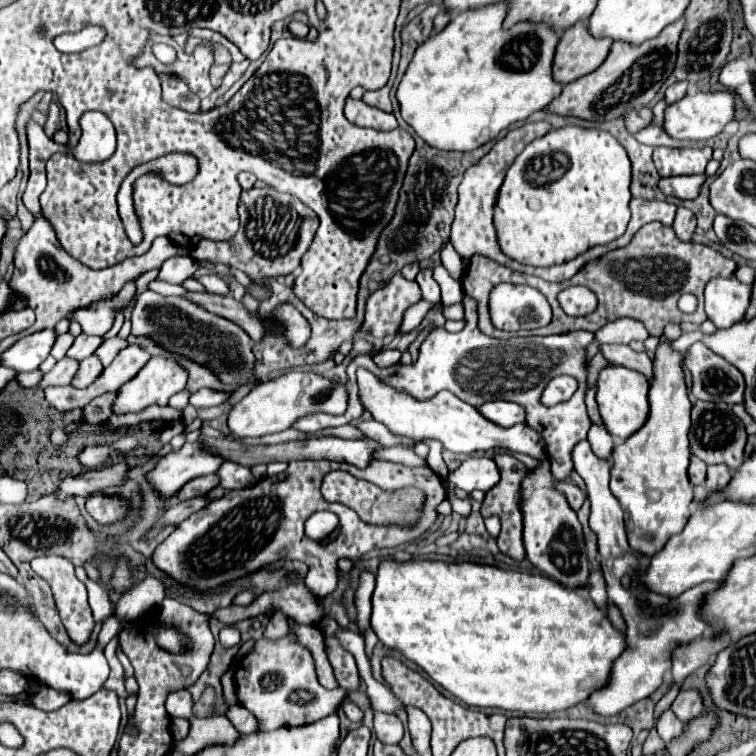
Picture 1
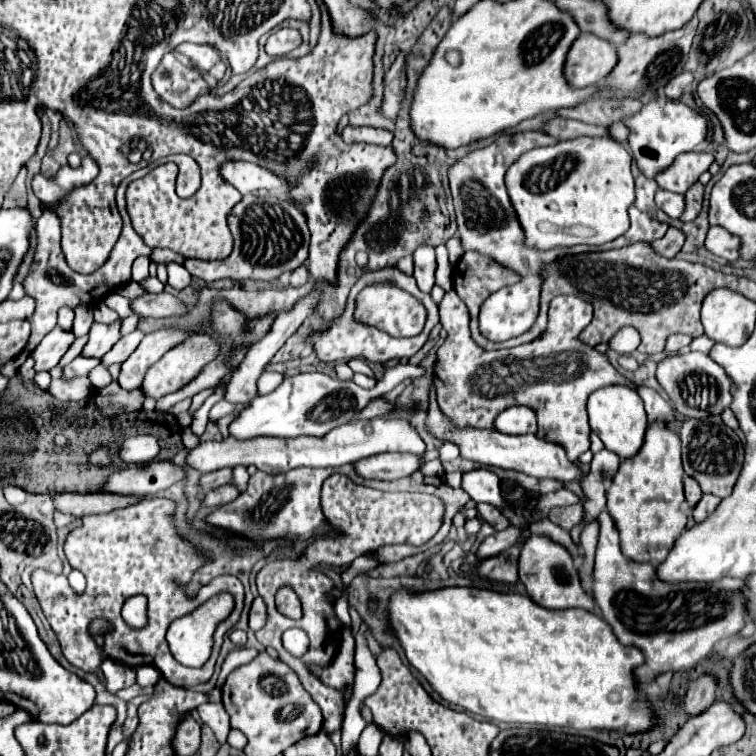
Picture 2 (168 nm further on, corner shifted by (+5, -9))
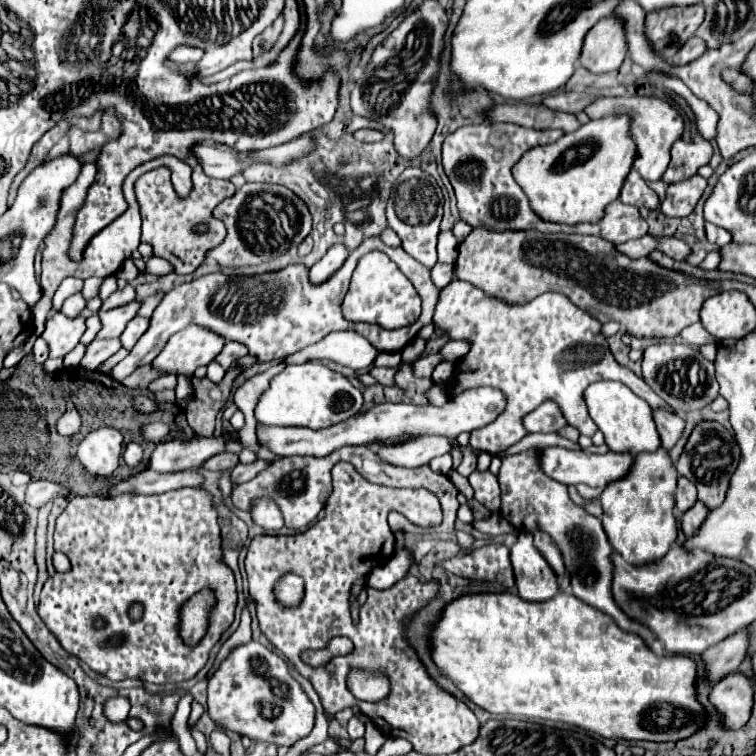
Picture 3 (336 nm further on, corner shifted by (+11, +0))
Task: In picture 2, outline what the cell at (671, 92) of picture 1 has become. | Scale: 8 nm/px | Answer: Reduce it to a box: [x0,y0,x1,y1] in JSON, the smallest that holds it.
[664,73,694,99]

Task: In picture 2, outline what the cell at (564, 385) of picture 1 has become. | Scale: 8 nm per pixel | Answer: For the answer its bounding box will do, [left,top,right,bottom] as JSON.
[494,406,536,435]

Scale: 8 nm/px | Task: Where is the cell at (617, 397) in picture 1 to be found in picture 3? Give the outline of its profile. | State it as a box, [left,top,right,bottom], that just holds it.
[586,382,660,454]

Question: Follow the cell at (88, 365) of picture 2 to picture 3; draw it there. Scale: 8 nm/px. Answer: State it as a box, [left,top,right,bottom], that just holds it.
[82,338,122,370]

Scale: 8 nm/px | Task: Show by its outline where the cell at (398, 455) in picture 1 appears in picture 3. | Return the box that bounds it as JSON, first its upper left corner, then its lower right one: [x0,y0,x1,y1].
[430,454,452,474]

